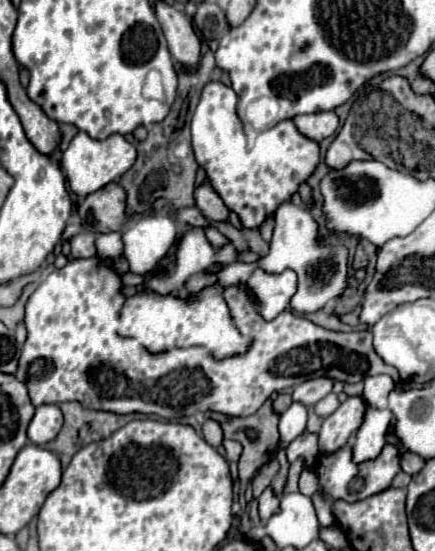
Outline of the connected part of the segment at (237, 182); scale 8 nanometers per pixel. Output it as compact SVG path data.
M209 82L203 88L190 122L193 152L225 206L239 216L243 226L259 228L263 220L271 216L281 202L287 202L297 192L299 184L313 174L319 164L319 146L317 142L301 136L293 120L283 120L275 128L261 132L257 136L257 144L249 148L235 108L237 94L233 88L223 82Z

